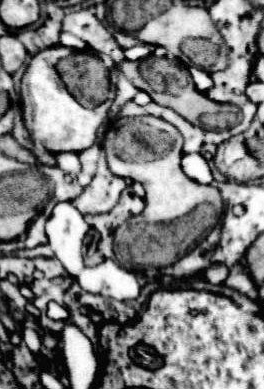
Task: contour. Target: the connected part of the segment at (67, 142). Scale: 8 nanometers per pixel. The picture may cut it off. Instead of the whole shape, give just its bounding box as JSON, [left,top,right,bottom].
[21,46,111,154]

